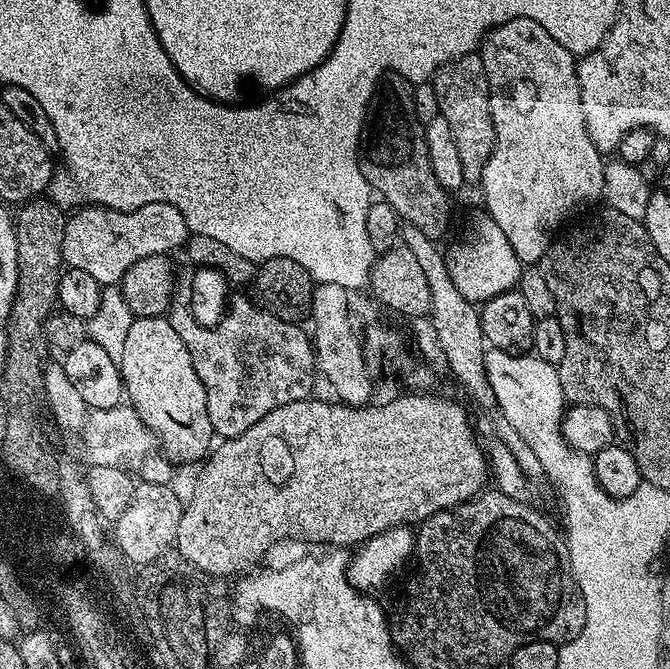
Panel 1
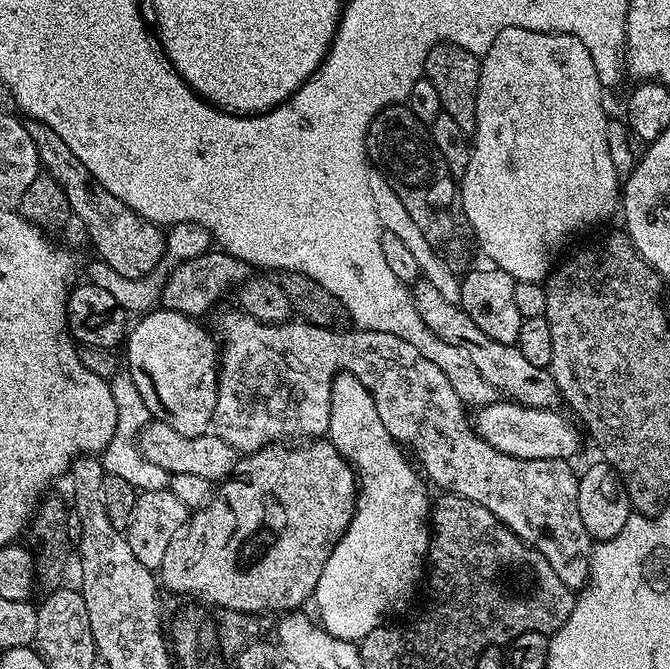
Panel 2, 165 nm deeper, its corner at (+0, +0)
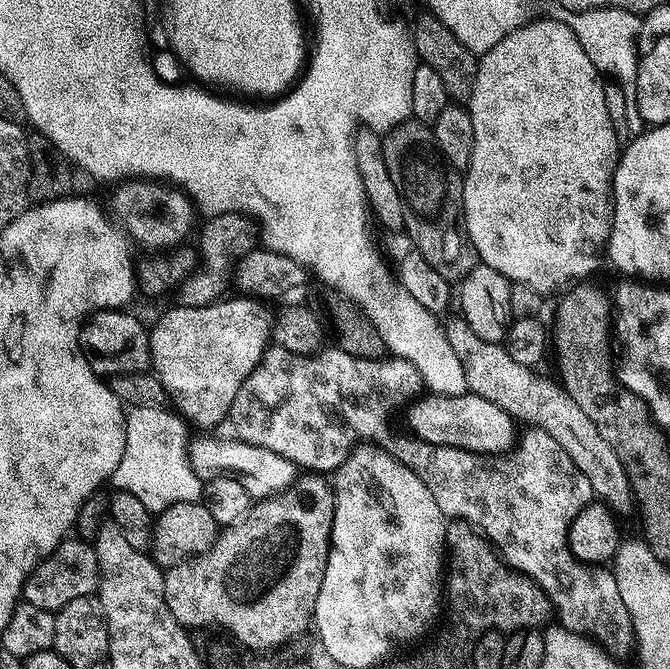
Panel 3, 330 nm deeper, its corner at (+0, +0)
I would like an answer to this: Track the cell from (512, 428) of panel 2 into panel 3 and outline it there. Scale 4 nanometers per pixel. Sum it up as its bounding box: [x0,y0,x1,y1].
[407,391,518,454]

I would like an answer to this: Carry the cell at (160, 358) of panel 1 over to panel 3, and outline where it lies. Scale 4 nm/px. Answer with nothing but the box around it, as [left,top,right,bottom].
[150,294,274,430]

